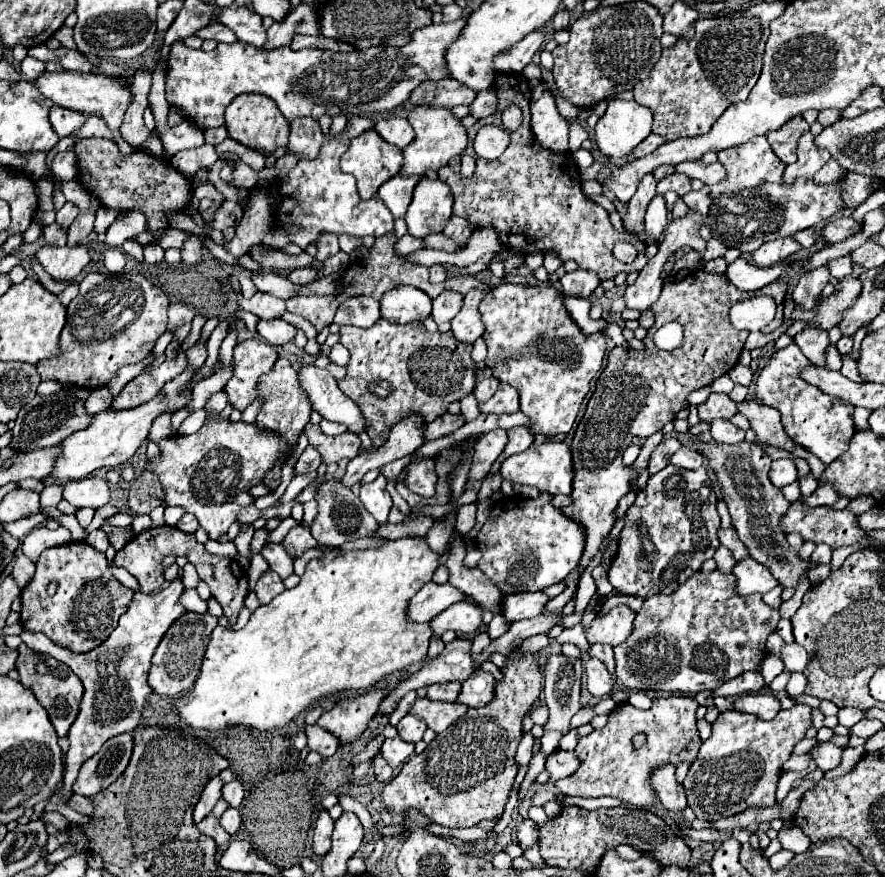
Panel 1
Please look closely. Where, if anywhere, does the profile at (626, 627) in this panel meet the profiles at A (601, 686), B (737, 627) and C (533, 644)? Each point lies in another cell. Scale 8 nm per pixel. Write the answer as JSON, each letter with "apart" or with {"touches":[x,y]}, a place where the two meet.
{"A":"apart","B":{"touches":[630,633]},"C":"apart"}

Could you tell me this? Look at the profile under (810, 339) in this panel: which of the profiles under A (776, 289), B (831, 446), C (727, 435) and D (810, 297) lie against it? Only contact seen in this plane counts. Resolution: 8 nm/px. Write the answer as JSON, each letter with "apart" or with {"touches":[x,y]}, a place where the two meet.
{"A":"apart","B":{"touches":[802,352]},"C":"apart","D":"apart"}

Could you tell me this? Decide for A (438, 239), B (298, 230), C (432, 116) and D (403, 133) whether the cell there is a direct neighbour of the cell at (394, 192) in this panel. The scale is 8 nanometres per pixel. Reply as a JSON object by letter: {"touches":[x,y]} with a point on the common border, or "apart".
{"A":"apart","B":{"touches":[385,205]},"C":{"touches":[410,175]},"D":"apart"}

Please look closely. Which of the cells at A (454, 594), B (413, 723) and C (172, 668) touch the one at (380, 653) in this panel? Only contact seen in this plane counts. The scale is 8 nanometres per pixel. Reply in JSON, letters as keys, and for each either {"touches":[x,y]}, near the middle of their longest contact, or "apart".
{"A":{"touches":[408,605]},"B":"apart","C":{"touches":[200,665]}}

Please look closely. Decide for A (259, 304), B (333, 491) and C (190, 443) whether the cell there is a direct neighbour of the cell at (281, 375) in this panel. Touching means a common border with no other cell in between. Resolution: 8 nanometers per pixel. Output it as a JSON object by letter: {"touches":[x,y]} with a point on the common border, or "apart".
{"A":"apart","B":"apart","C":{"touches":[280,438]}}

